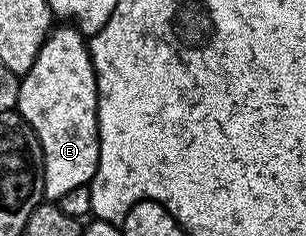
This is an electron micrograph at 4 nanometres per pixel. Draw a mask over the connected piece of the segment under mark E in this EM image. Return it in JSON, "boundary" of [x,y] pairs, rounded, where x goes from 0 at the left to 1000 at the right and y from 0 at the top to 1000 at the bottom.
{"boundary":[[[245,114],[173,119],[124,216],[124,250],[111,250],[111,284],[98,284],[98,301],[85,301],[62,331],[62,347],[52,462],[131,593],[144,661],[144,831],[160,856],[190,860],[203,826],[242,809],[242,792],[268,792],[297,771],[327,669],[327,525],[314,483],[320,453],[314,305],[301,280],[301,237],[288,229],[288,174],[275,144]]]}

